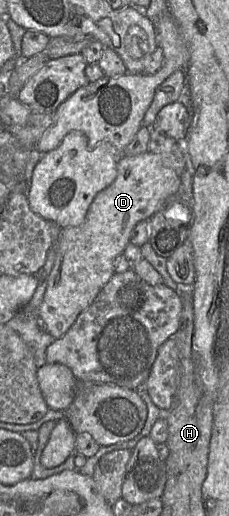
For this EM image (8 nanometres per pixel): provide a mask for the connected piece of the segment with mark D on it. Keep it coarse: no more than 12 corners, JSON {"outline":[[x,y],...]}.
{"outline":[[122,156],[84,222],[61,228],[39,308],[63,337],[112,278],[134,227],[177,198],[179,175]]}

